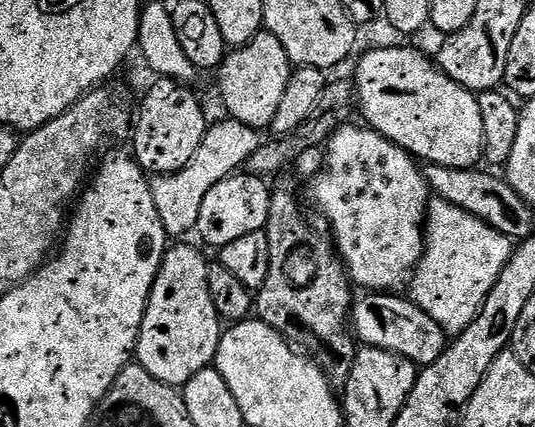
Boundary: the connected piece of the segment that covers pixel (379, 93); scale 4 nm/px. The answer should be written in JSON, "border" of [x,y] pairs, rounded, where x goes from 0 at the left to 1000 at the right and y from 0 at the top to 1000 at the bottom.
{"border":[[[701,110],[695,119],[686,119],[671,138],[671,150],[664,157],[664,185],[660,183],[662,220],[667,225],[667,251],[679,258],[677,286],[693,304],[712,311],[727,330],[735,330],[750,349],[757,349],[778,375],[793,384],[815,391],[877,391],[886,393],[888,379],[903,372],[903,304],[899,302],[899,255],[892,222],[884,213],[871,213],[854,190],[847,190],[828,166],[822,166],[811,145],[806,148],[783,119],[774,119],[768,110]]]}

